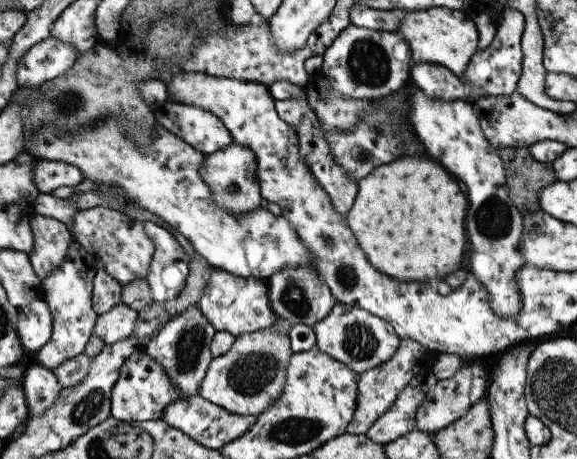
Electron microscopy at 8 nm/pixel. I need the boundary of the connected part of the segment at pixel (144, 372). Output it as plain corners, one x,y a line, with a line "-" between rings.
142,348
136,349
121,366
118,380
112,389
110,412
111,417
124,422
148,422
159,420
165,406
183,399
180,387
169,381
162,365

